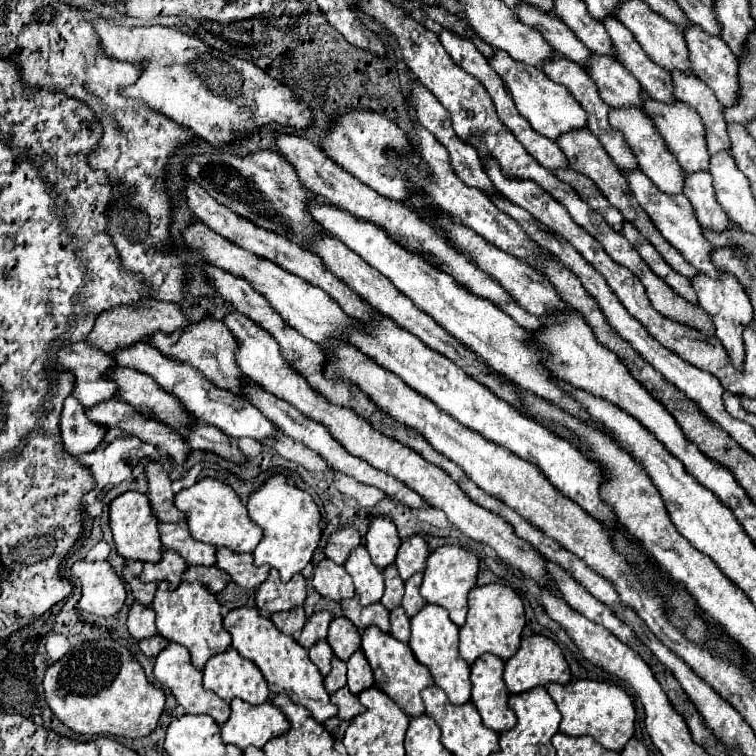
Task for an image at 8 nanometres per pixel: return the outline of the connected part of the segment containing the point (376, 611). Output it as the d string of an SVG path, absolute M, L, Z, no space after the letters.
M355 596L351 600L343 600L341 608L343 608L343 616L349 618L359 630L365 630L369 626L377 626L381 632L391 632L389 612L381 604L361 606L361 602Z

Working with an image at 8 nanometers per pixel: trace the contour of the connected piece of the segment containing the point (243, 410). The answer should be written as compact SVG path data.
M139 342L139 344L133 344L131 348L115 352L115 360L119 366L149 374L157 384L161 384L165 390L175 394L181 400L181 404L189 412L193 412L193 416L197 416L199 422L217 426L221 432L229 434L231 438L247 436L265 444L265 442L273 442L279 434L279 428L275 428L271 420L267 420L253 404L249 404L249 400L229 390L217 388L215 384L209 384L209 380L205 380L201 372L197 372L195 368L189 368L187 364L177 364L177 360L169 360L165 354L161 354L157 348L153 348L147 342Z

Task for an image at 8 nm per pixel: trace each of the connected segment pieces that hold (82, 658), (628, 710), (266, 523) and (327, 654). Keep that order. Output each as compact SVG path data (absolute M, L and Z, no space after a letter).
M111 638L85 642L77 648L71 648L61 660L51 664L45 672L43 680L45 698L53 714L69 726L73 732L81 736L113 736L113 738L141 738L155 730L159 716L165 708L165 692L155 688L145 672L143 666L133 658L133 654L119 642Z
M577 680L567 686L561 684L549 684L549 694L555 700L563 720L561 720L561 732L569 736L591 736L597 744L601 744L607 750L621 752L629 738L635 732L635 706L631 696L613 684L607 682L595 682L595 680Z
M275 474L267 480L267 484L261 490L249 496L247 510L251 520L263 528L263 540L253 552L255 564L269 564L271 568L277 568L281 580L289 582L293 574L299 574L313 560L313 554L321 544L323 530L321 512L317 504L307 492L287 484L285 476Z
M319 640L317 644L313 644L313 648L309 648L309 658L319 668L319 672L325 676L325 664L331 666L331 658L333 658L333 650L327 644L327 640Z

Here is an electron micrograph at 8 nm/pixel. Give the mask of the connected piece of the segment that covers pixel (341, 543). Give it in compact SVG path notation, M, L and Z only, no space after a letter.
M341 528L331 534L331 538L325 546L325 554L335 564L345 564L345 560L349 558L349 552L353 552L353 548L357 548L359 544L361 544L361 536L357 530Z

